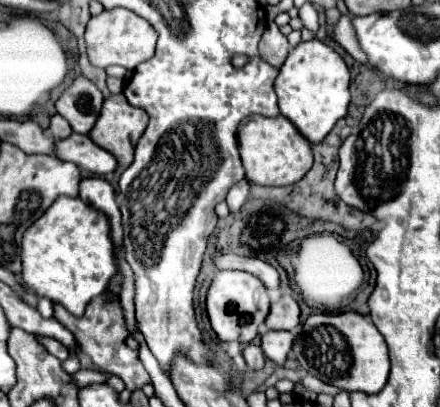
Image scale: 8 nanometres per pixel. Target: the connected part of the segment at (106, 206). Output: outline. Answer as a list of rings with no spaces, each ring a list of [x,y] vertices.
[[[85,178],[79,184],[79,198],[107,216],[111,224],[111,240],[115,244],[115,262],[119,264],[117,252],[123,248],[123,228],[121,228],[121,212],[117,208],[111,184],[99,178]]]

